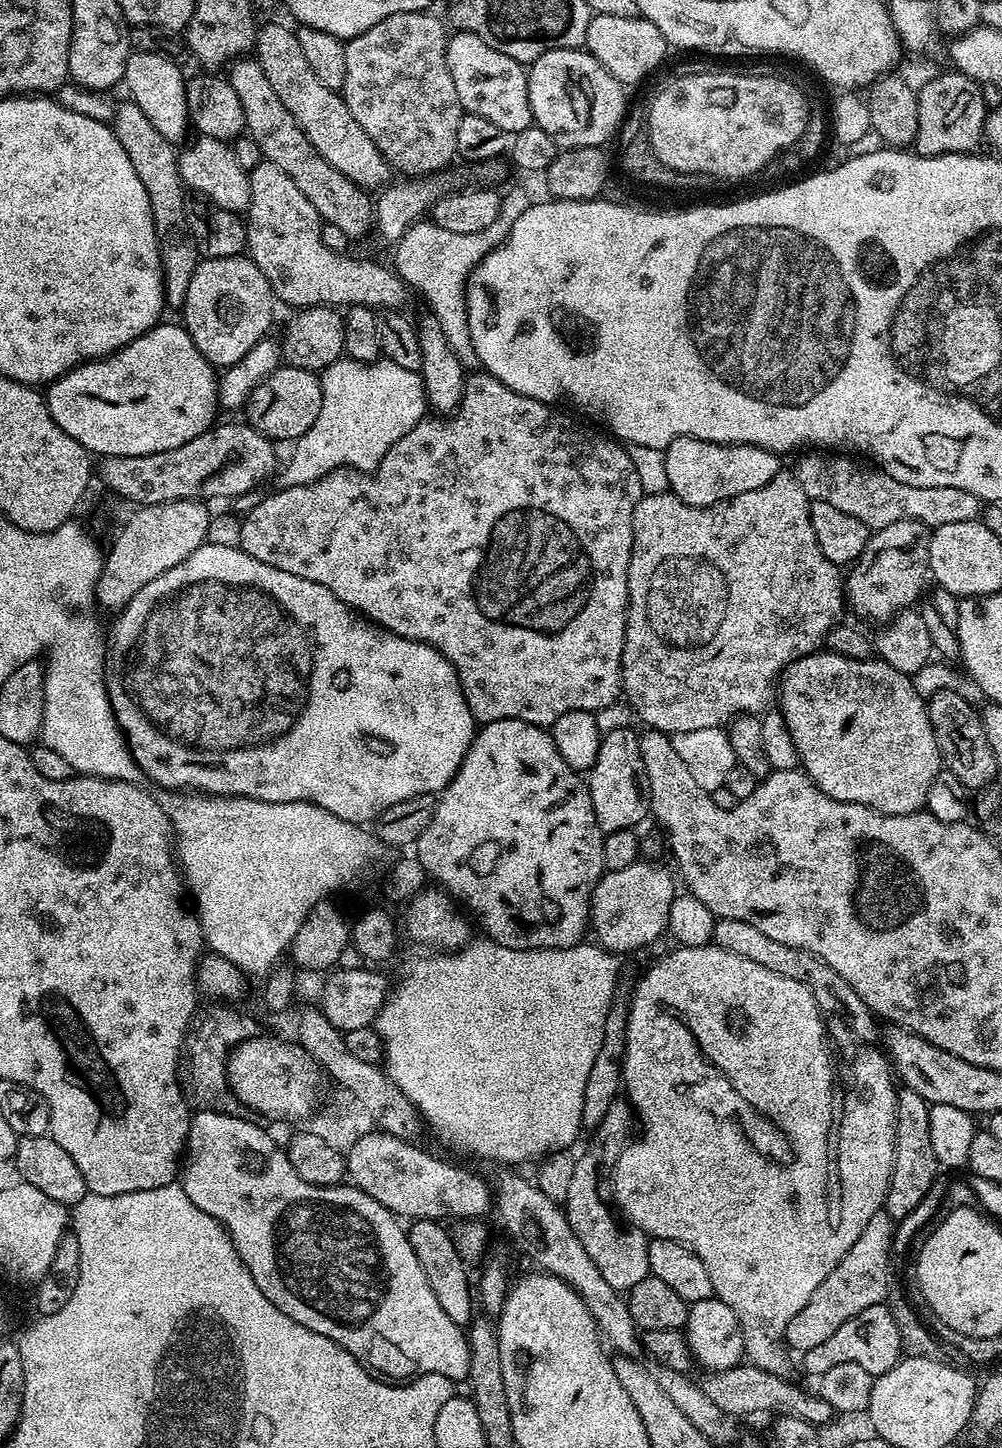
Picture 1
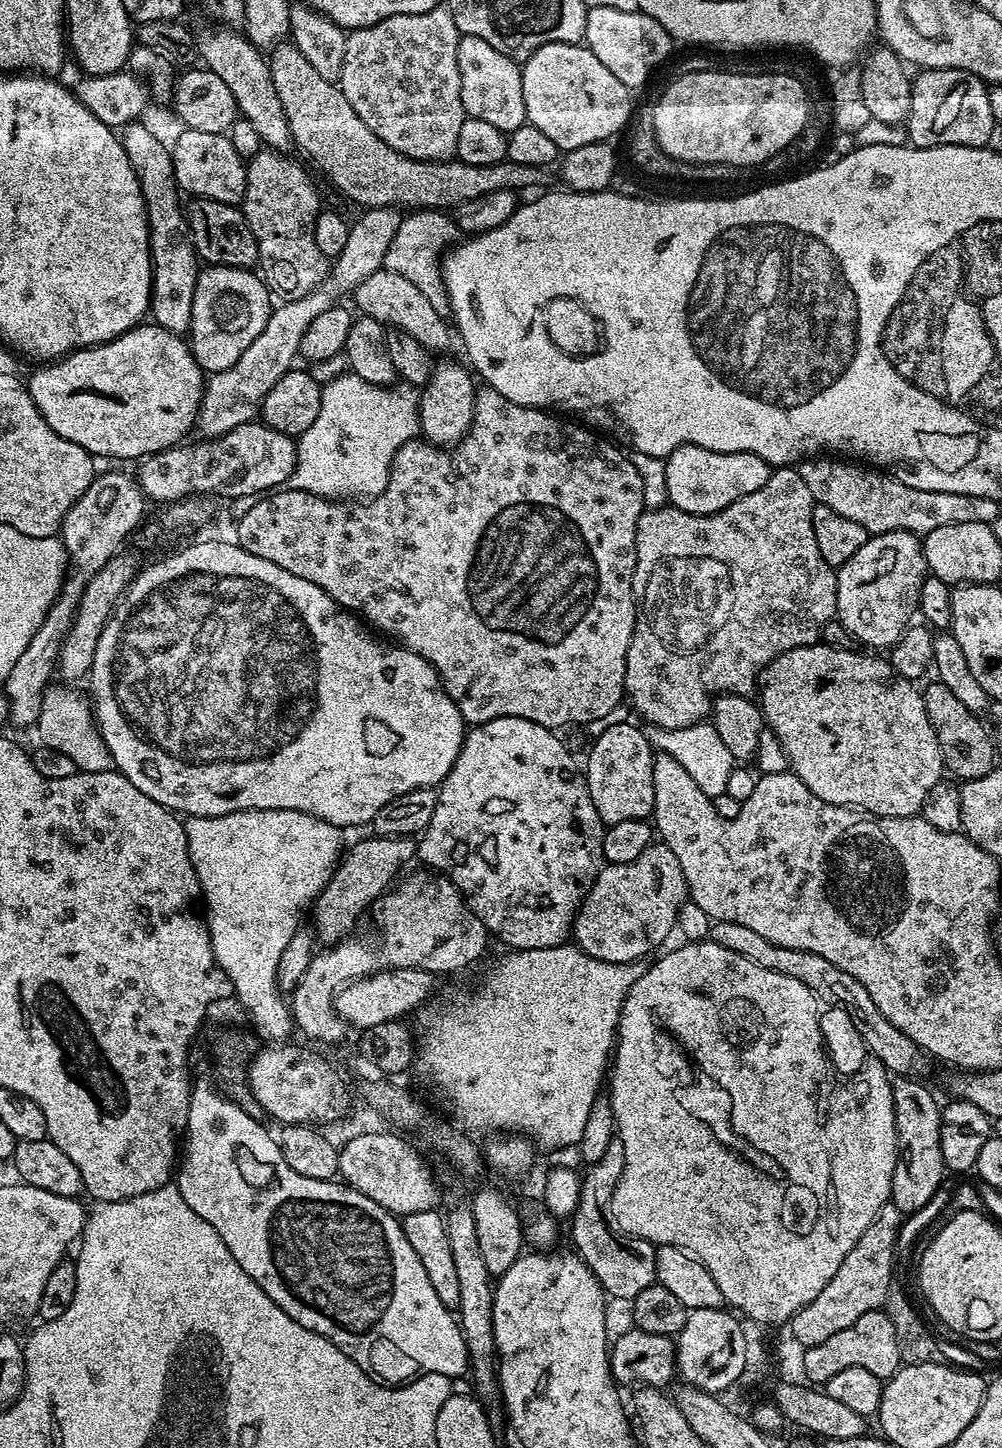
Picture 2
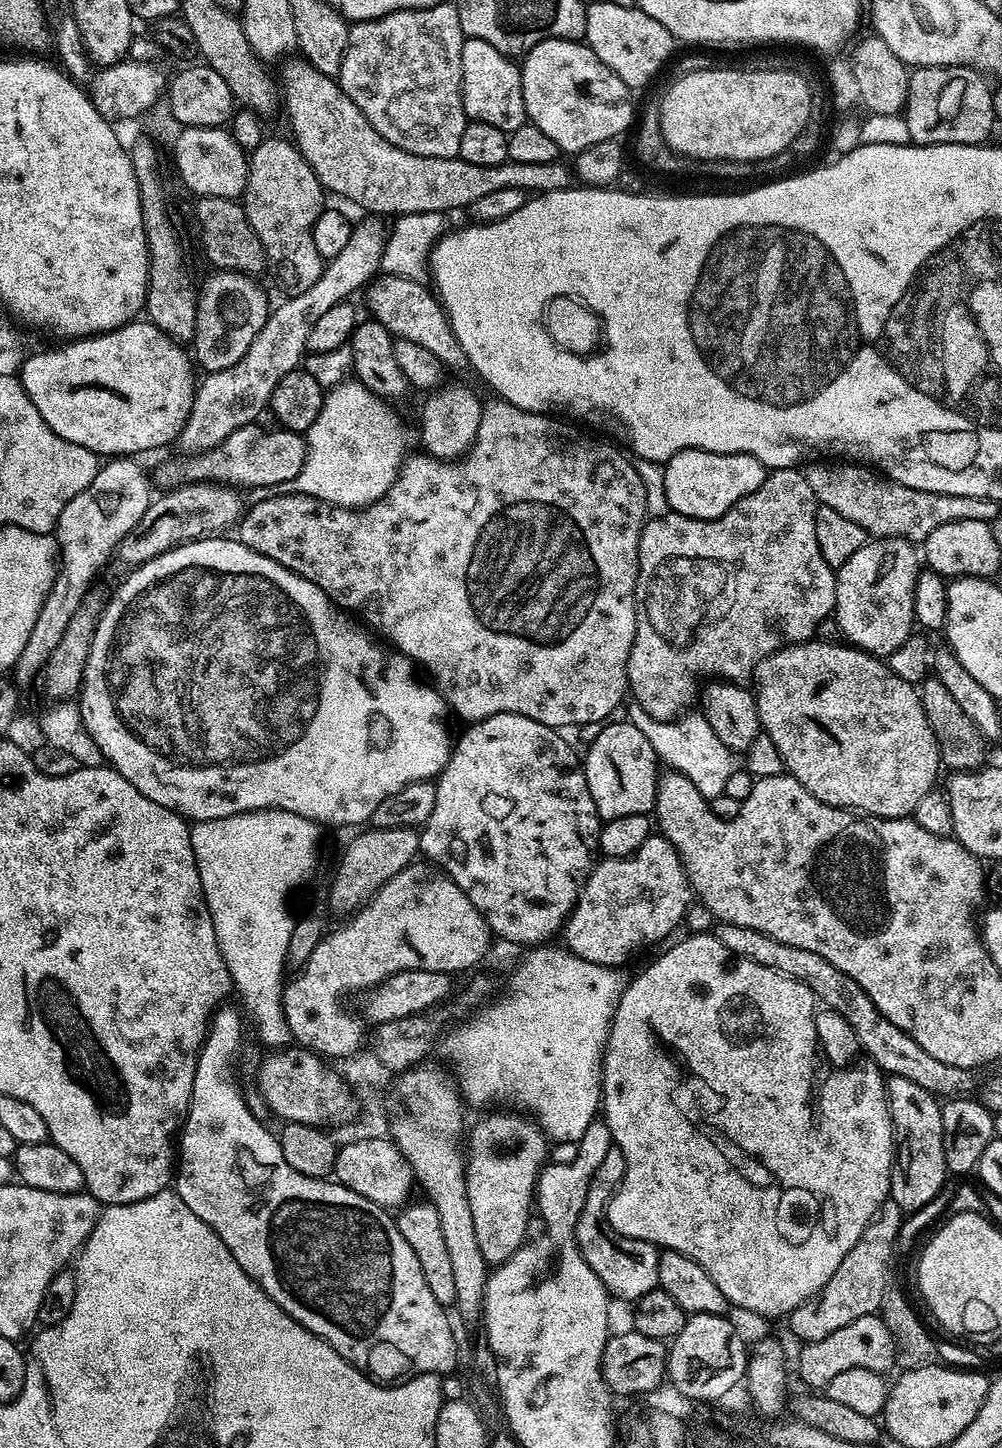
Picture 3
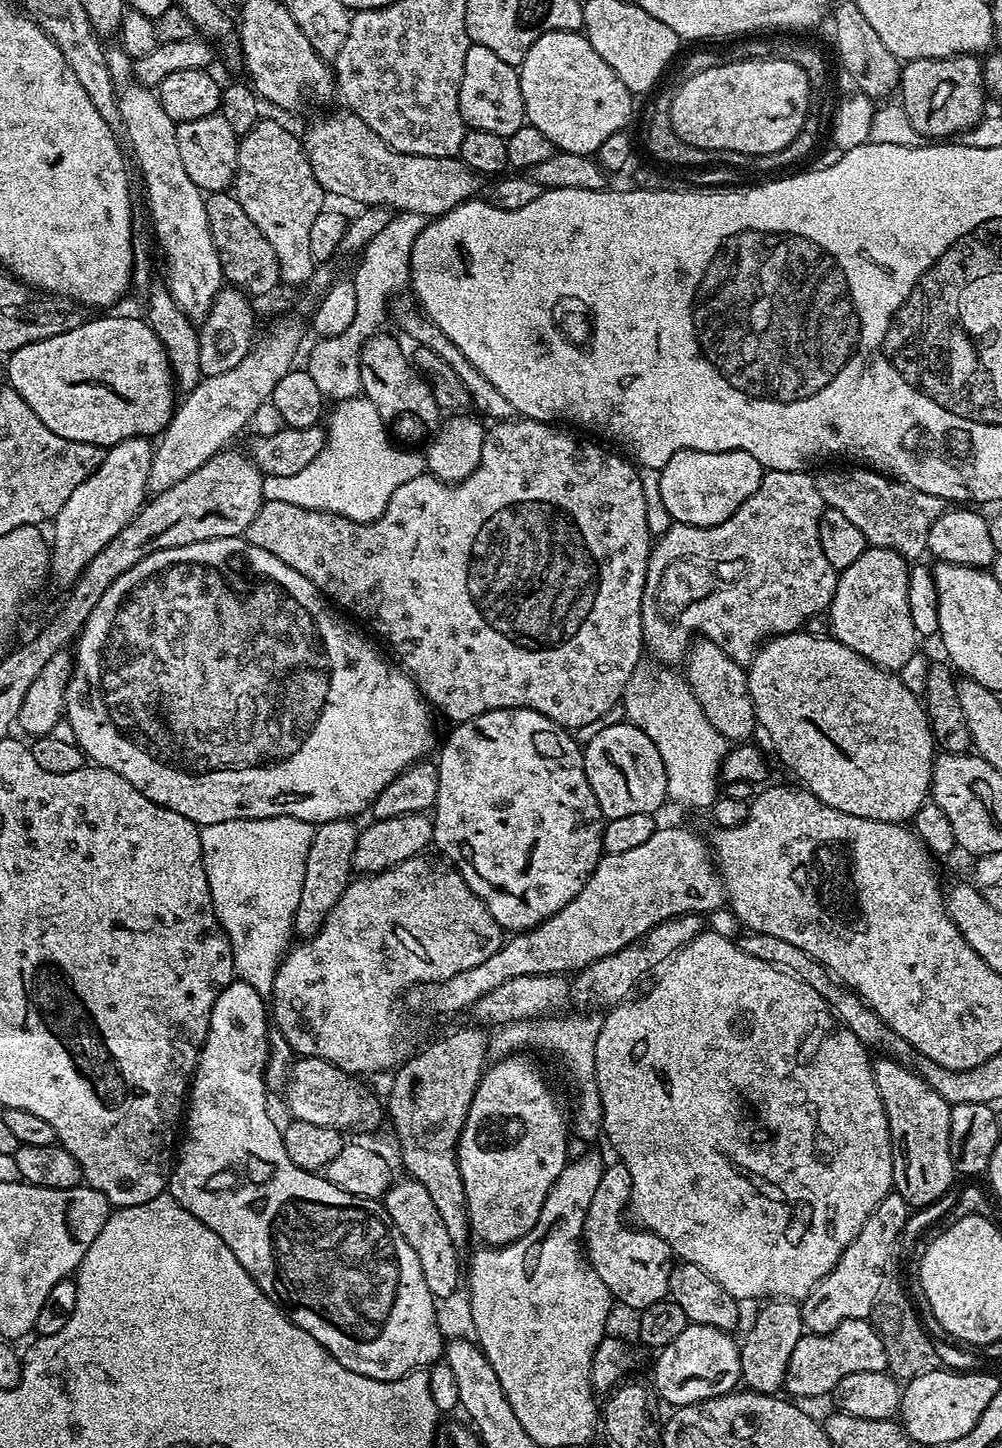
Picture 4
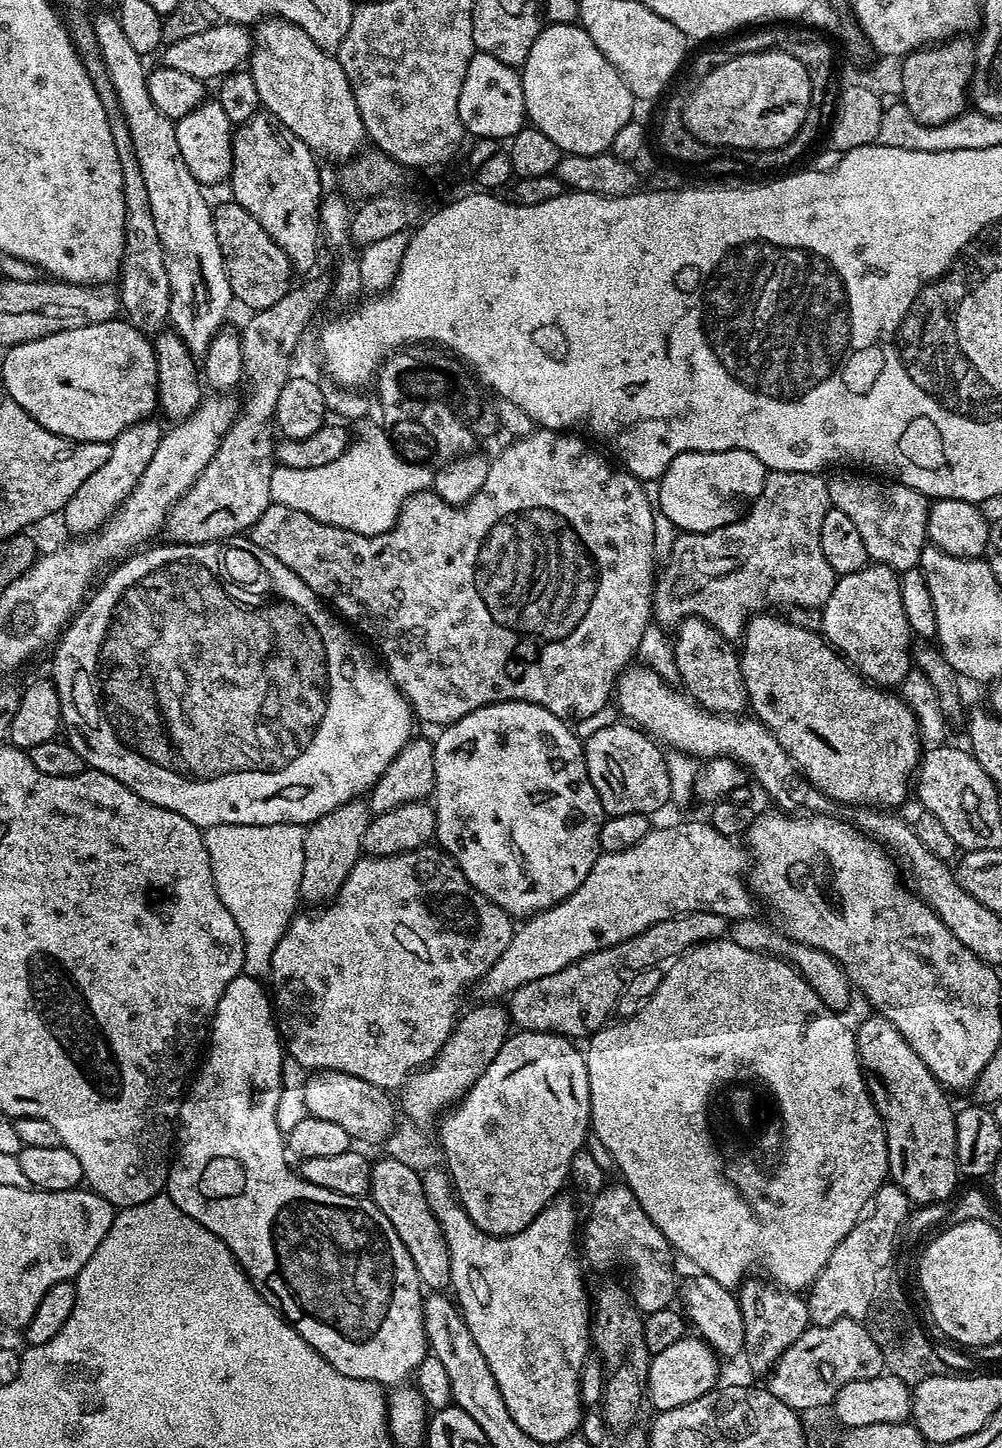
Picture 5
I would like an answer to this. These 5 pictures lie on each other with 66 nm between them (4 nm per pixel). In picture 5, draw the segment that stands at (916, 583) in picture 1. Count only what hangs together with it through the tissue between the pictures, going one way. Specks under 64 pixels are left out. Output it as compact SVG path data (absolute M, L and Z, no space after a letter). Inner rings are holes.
M869 562L862 570L839 577L824 604L822 615L824 639L869 684L892 690L902 683L908 672L913 671L914 656L910 649L914 637L906 622L906 610L902 610L900 576L896 569Z

